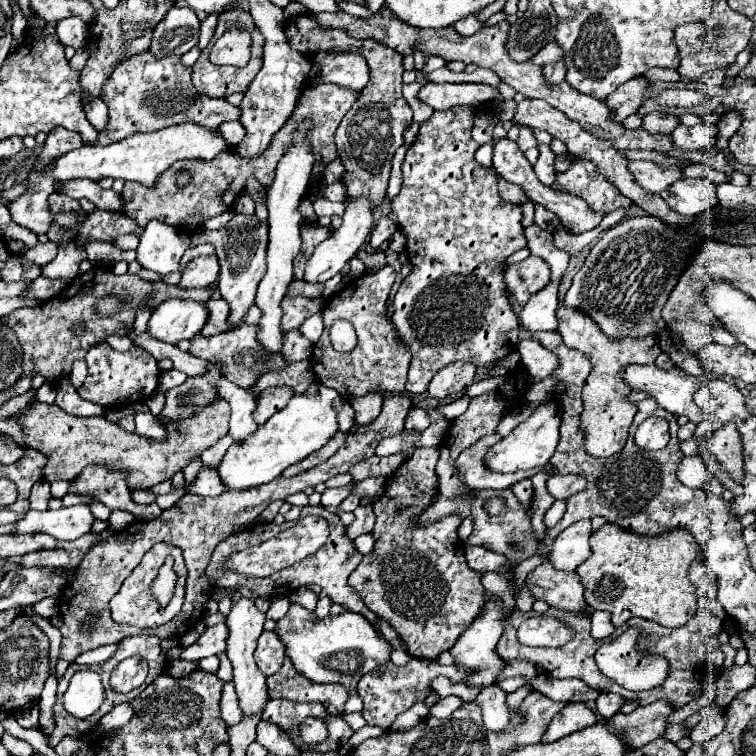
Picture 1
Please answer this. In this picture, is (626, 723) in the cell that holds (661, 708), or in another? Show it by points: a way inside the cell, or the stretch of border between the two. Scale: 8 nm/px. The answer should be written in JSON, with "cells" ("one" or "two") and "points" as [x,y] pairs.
{"cells":"one","points":[[643,720]]}

